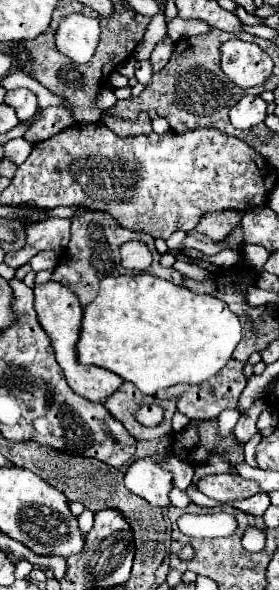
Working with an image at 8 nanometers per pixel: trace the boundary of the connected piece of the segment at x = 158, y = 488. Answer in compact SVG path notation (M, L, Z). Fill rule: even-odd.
M153 456L129 464L125 472L125 488L135 496L147 500L151 506L167 508L171 504L169 502L169 492L173 488L171 474L161 472Z

